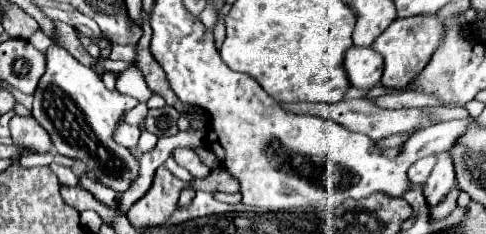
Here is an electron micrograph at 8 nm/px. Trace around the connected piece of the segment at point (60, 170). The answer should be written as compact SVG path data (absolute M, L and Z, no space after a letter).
M52 164L52 170L54 170L54 174L58 176L60 184L66 184L66 186L80 186L80 184L78 184L78 176L76 176L68 166Z

